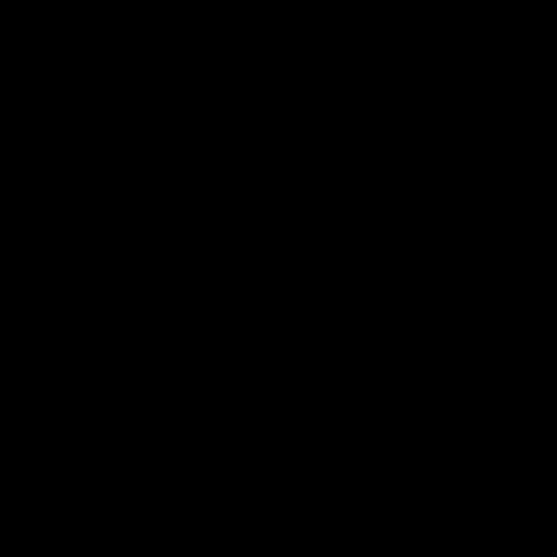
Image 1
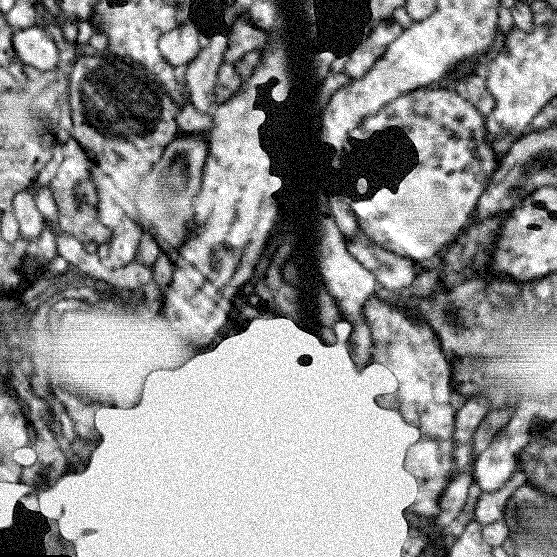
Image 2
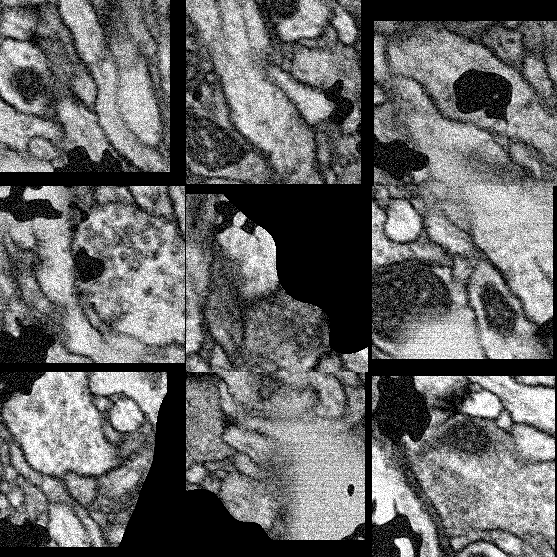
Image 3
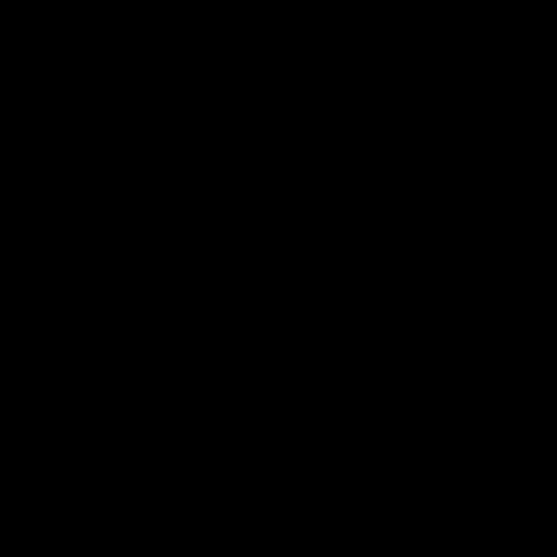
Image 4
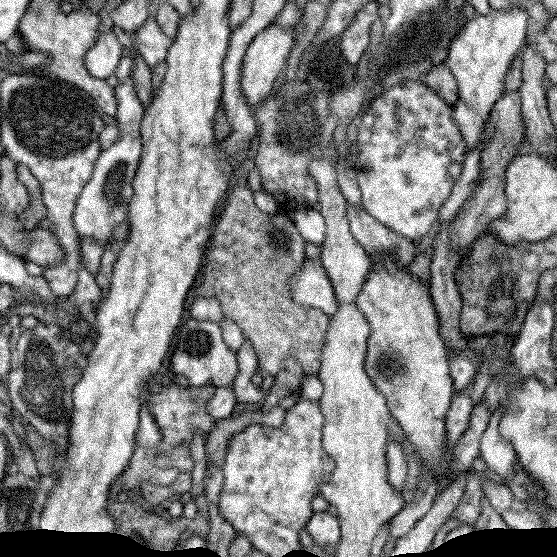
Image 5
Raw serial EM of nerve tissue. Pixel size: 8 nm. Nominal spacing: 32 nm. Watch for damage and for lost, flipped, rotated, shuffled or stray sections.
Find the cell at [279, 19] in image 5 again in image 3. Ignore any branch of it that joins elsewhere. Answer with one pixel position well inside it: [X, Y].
[126, 51]

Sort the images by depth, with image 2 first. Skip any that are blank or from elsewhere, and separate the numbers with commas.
2, 3, 5

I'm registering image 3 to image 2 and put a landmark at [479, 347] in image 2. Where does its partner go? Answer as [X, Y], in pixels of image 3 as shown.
[297, 371]

